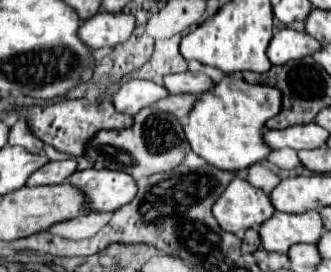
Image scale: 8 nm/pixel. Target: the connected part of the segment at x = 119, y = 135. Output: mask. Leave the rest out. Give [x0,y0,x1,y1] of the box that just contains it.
[84,108,190,180]

